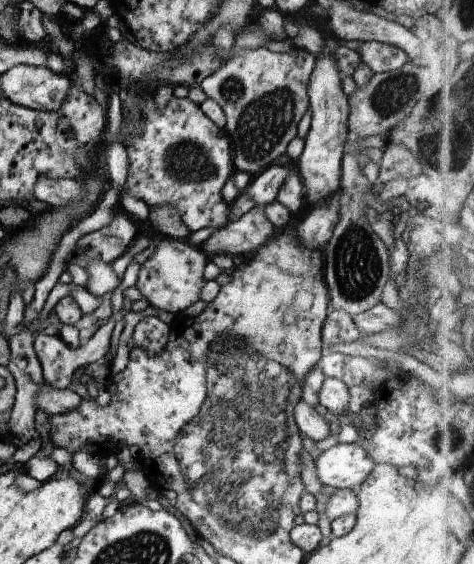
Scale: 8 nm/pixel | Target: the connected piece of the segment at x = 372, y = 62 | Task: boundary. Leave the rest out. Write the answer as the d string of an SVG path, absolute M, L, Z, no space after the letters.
M361 41L356 50L374 73L400 69L410 62L410 57L400 47L380 41Z

